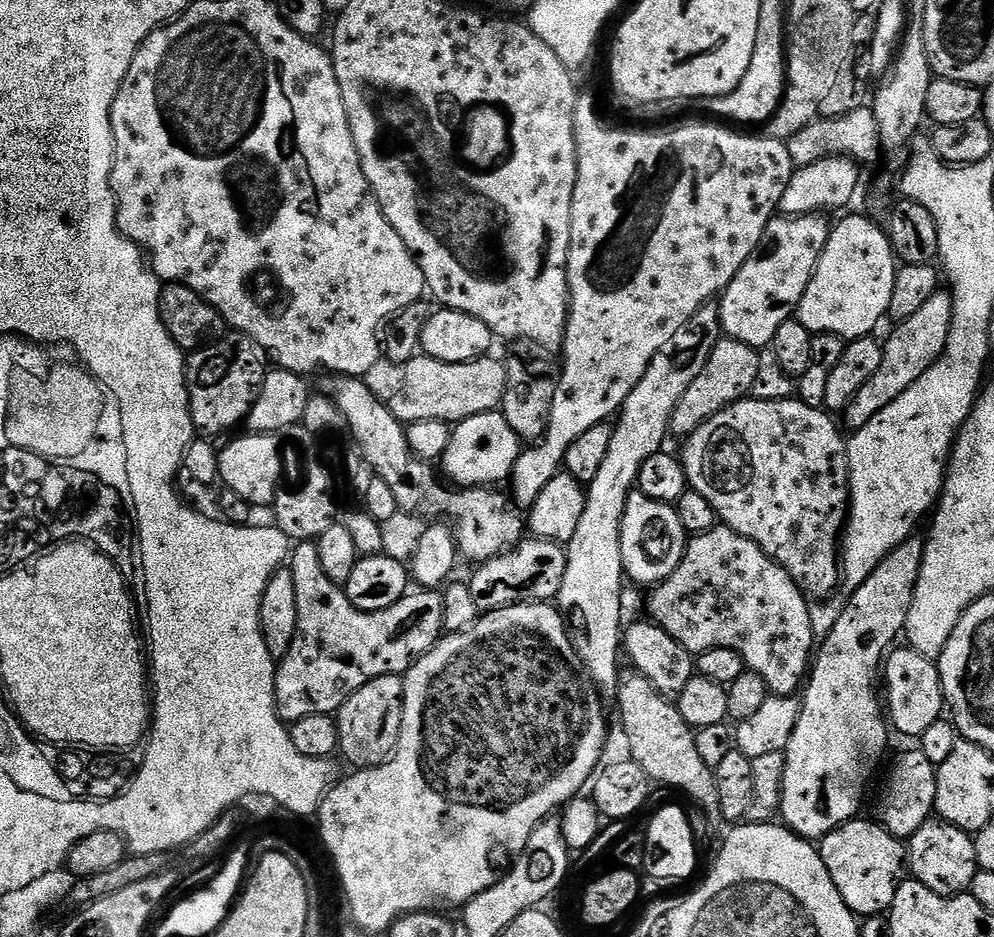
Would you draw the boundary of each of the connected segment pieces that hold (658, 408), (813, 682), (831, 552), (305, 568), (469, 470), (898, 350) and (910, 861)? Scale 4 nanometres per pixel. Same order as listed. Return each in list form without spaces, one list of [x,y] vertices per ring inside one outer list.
[[[709,302],[702,305],[690,318],[690,322],[650,362],[646,374],[642,374],[642,382],[634,386],[630,398],[626,398],[624,407],[618,413],[615,421],[610,450],[606,450],[606,458],[602,461],[602,467],[598,475],[586,485],[584,498],[584,513],[581,521],[578,522],[578,530],[574,530],[574,538],[568,541],[566,551],[568,562],[566,564],[566,578],[562,580],[562,590],[556,595],[555,607],[559,608],[565,624],[568,626],[572,638],[572,645],[578,654],[584,668],[596,683],[600,690],[601,697],[615,697],[616,688],[620,685],[620,673],[622,671],[622,623],[624,612],[624,584],[626,585],[626,573],[622,562],[622,522],[624,513],[629,511],[628,495],[634,492],[640,479],[642,462],[654,454],[658,454],[664,447],[664,439],[670,436],[672,426],[672,415],[686,390],[698,378],[698,374],[706,366],[714,346],[722,338],[720,327],[720,306],[719,303]]]
[[[913,534],[906,542],[902,542],[902,546],[895,548],[880,563],[878,570],[874,570],[874,574],[870,574],[870,578],[866,578],[866,582],[862,582],[862,586],[858,586],[856,592],[848,596],[848,604],[842,610],[842,618],[838,618],[838,622],[834,622],[834,630],[830,630],[830,634],[819,645],[814,659],[811,661],[810,675],[802,688],[798,722],[794,726],[794,734],[790,734],[790,742],[787,748],[782,753],[784,777],[780,780],[780,812],[784,815],[783,823],[791,828],[795,835],[802,836],[809,842],[823,840],[826,834],[830,834],[835,828],[839,828],[841,824],[849,824],[850,821],[857,819],[861,815],[860,807],[864,804],[864,791],[867,790],[868,783],[872,780],[872,775],[879,770],[880,763],[883,762],[884,755],[888,752],[888,728],[890,732],[890,724],[886,719],[886,712],[882,707],[881,697],[880,700],[876,697],[876,675],[879,672],[881,675],[882,665],[886,660],[886,653],[895,645],[892,643],[896,639],[901,639],[906,626],[906,618],[910,614],[910,602],[914,602],[914,590],[918,582],[920,567],[924,561],[924,543],[925,541],[921,537],[919,539],[919,535]]]
[[[741,398],[730,407],[724,408],[718,414],[714,414],[706,422],[698,425],[692,433],[683,441],[684,452],[682,459],[684,469],[688,475],[688,482],[691,491],[702,494],[710,506],[714,506],[719,523],[723,527],[734,530],[742,534],[742,538],[750,538],[762,549],[769,558],[778,562],[790,578],[805,596],[813,601],[819,602],[835,593],[842,584],[842,573],[840,571],[840,561],[838,559],[838,545],[842,540],[842,533],[846,527],[846,521],[850,515],[850,473],[848,471],[848,441],[845,433],[840,433],[836,429],[833,417],[827,411],[806,406],[799,398],[789,398],[787,400],[761,400],[759,398]]]
[[[297,543],[290,552],[290,567],[294,574],[294,591],[298,593],[298,626],[294,642],[276,670],[276,708],[285,722],[310,718],[310,714],[330,716],[339,712],[350,694],[362,690],[366,682],[407,672],[445,635],[444,597],[439,591],[412,590],[386,610],[359,612],[343,587],[334,583],[322,568],[319,543]]]
[[[503,411],[483,412],[459,421],[452,428],[450,444],[446,446],[438,464],[442,472],[444,467],[443,475],[453,485],[462,488],[500,486],[503,480],[505,483],[511,477],[514,462],[518,462],[521,451],[520,436],[514,434],[514,430],[510,428],[510,422],[506,422]]]
[[[941,290],[912,317],[899,321],[893,327],[896,329],[889,334],[888,340],[883,341],[884,353],[882,366],[878,366],[878,374],[874,374],[874,378],[870,378],[870,382],[866,382],[866,386],[862,386],[858,394],[854,394],[850,406],[842,413],[842,419],[849,424],[849,429],[866,426],[866,422],[870,422],[874,414],[882,414],[882,410],[886,410],[886,406],[890,406],[890,402],[894,402],[898,394],[910,390],[910,386],[914,386],[914,382],[918,382],[918,378],[922,378],[922,374],[926,374],[926,370],[934,366],[934,362],[948,345],[951,321],[952,294],[951,291]]]
[[[932,818],[921,826],[906,844],[906,864],[911,879],[934,890],[939,896],[958,896],[967,893],[974,882],[976,855],[974,839],[958,826],[947,824],[939,818]]]

